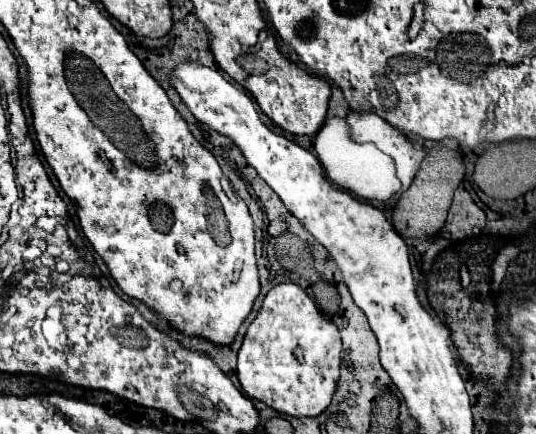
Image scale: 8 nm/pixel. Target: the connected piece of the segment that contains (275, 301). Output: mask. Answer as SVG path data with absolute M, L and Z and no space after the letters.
M293 282L273 286L239 348L237 378L249 398L265 402L279 414L303 418L329 408L341 368L341 336L309 294Z

